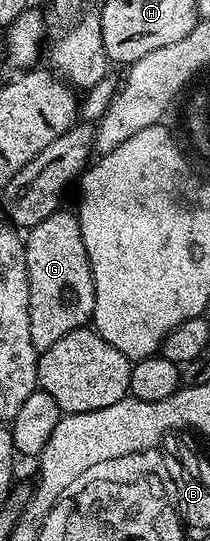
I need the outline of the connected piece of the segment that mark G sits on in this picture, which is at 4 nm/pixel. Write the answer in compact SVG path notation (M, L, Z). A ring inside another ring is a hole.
M59 211L48 215L48 219L44 219L44 223L36 223L36 227L25 234L24 240L26 243L26 262L28 263L28 291L30 292L28 295L28 327L32 331L34 348L41 351L52 347L52 343L56 343L56 339L64 339L64 335L91 324L94 316L94 276L88 259L88 251L84 247L80 223L73 212L65 213L65 211Z

